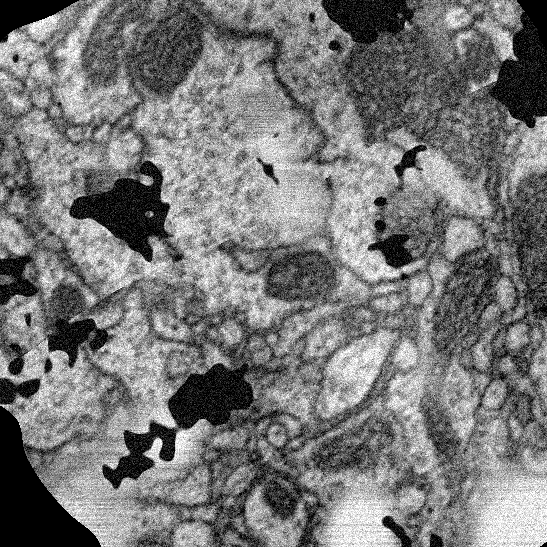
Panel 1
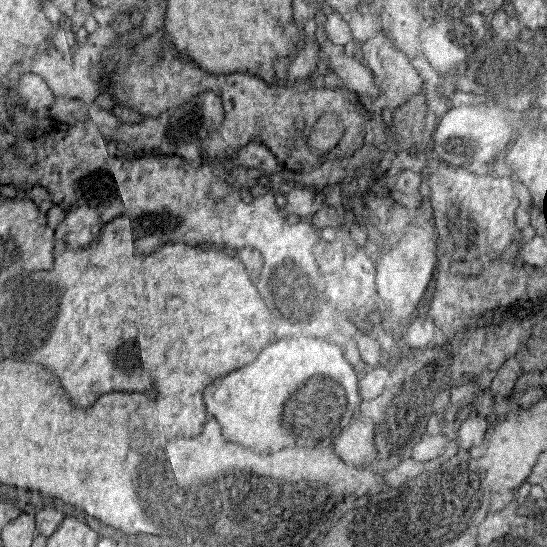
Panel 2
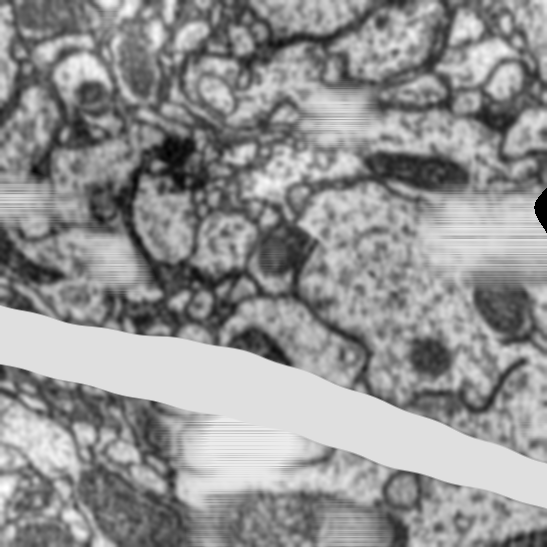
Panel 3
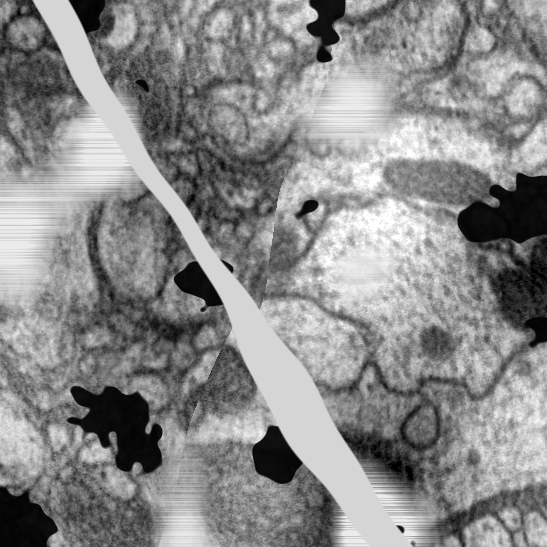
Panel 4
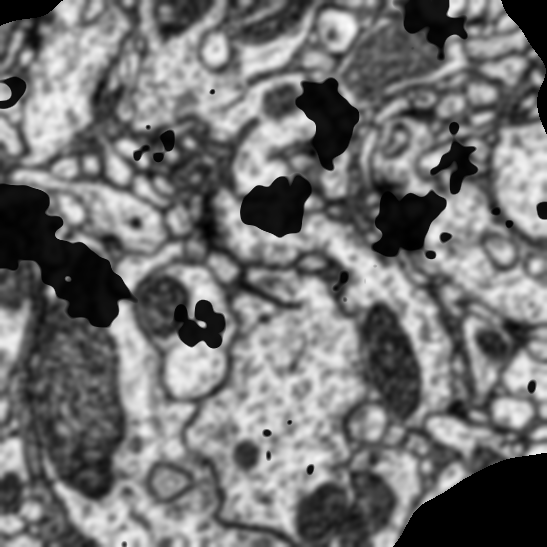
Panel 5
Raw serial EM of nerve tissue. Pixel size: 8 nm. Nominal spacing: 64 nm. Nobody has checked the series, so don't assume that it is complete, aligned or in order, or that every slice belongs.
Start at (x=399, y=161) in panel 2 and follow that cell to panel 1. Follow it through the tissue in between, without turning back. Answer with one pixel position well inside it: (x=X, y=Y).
(x=270, y=455)

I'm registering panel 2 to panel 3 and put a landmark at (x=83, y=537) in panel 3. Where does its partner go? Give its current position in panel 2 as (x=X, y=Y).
(x=479, y=544)

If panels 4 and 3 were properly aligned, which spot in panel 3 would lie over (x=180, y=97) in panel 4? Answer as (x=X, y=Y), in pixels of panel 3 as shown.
(x=171, y=62)

